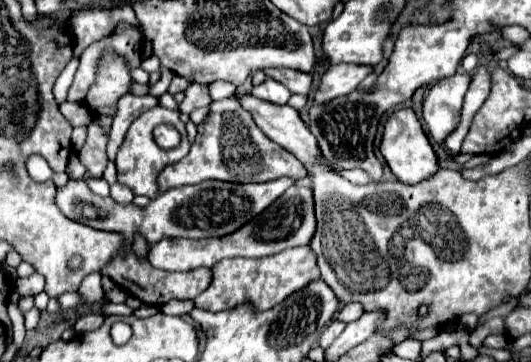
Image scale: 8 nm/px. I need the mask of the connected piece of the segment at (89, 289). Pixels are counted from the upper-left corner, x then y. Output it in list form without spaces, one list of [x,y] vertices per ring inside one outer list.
[[[90,274],[82,280],[82,286],[80,286],[80,294],[84,298],[84,304],[94,304],[94,302],[100,302],[104,300],[104,290],[102,290],[102,284],[100,284],[100,274]]]

